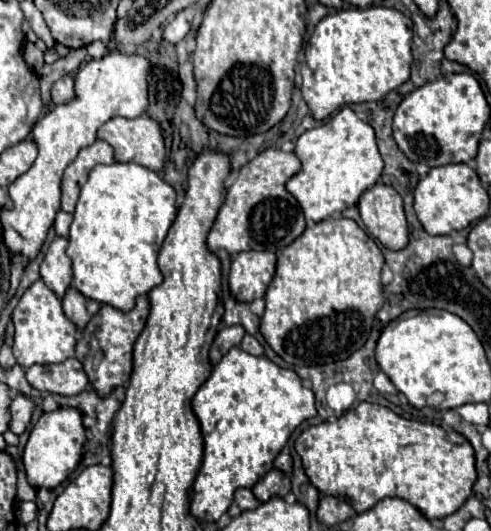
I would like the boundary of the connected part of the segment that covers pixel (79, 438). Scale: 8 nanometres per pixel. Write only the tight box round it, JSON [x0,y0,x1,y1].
[23,408,85,490]

